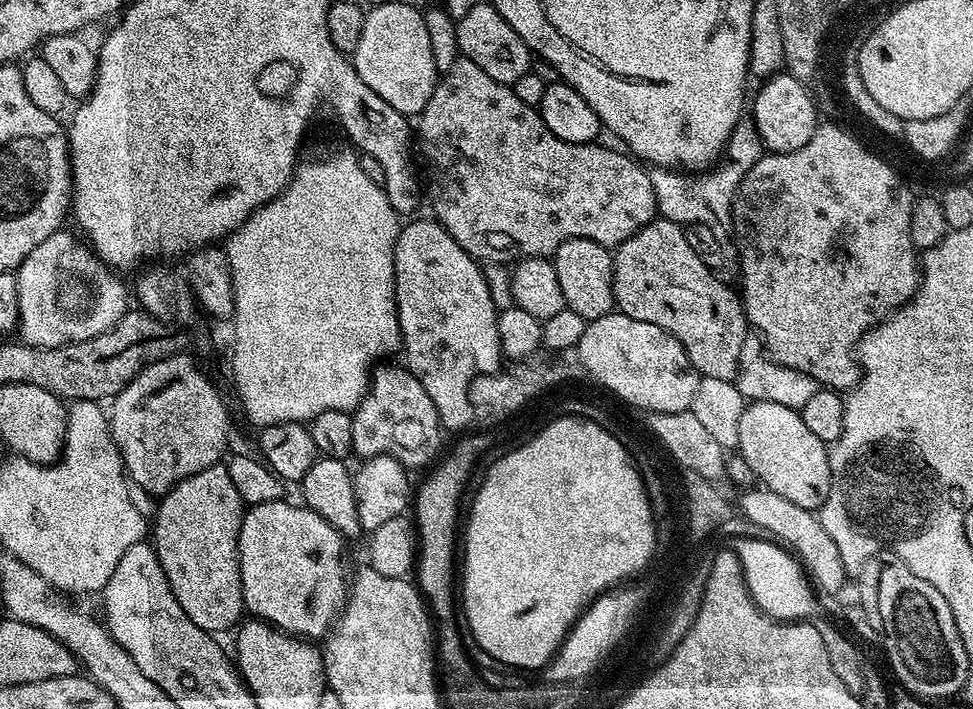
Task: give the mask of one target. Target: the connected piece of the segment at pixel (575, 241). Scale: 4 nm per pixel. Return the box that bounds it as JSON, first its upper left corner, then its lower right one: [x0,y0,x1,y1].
[551,238,616,321]

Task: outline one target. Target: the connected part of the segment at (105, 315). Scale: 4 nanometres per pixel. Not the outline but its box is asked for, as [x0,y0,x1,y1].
[16,230,129,348]

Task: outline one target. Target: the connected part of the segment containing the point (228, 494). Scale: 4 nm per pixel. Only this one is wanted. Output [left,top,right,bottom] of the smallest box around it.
[150,463,246,634]

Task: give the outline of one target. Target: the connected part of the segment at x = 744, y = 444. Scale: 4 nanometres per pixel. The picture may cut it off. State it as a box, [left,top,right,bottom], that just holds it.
[738,401,832,510]

